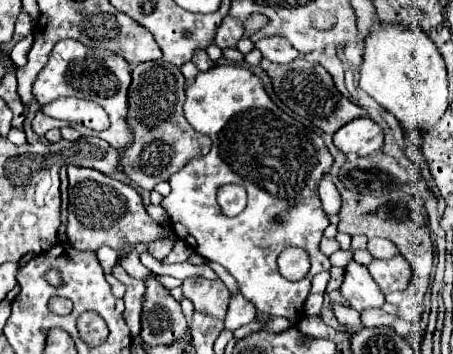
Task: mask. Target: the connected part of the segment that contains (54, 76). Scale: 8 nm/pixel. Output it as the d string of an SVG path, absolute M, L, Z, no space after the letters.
M62 39L54 45L48 65L40 71L40 75L34 83L34 97L40 105L46 105L48 101L54 101L58 97L84 97L84 99L98 103L110 117L110 129L106 129L106 133L96 133L92 129L84 129L84 126L78 126L76 129L82 135L102 137L104 141L110 143L110 147L114 147L118 151L118 157L122 159L124 149L128 145L132 145L132 141L134 141L132 129L126 125L128 87L132 81L130 71L132 71L130 63L116 53L108 53L106 49L88 47L74 39Z

